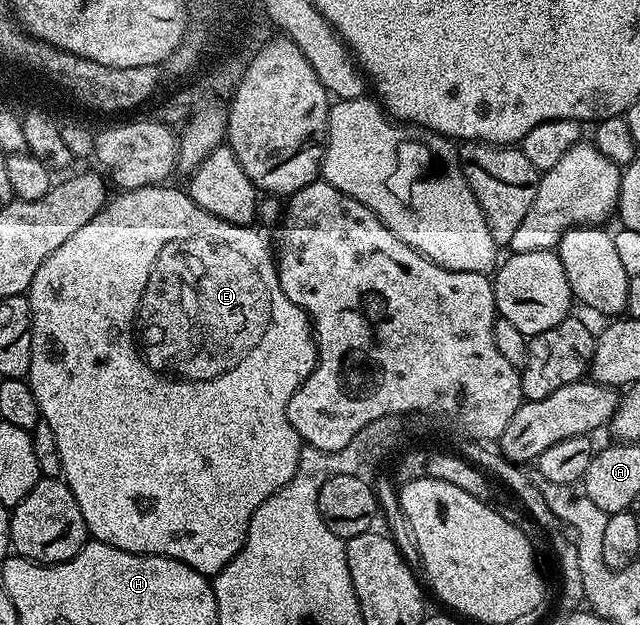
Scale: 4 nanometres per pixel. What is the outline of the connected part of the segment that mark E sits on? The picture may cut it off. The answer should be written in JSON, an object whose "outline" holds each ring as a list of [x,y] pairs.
{"outline":[[[170,186],[132,188],[123,191],[115,200],[113,197],[106,207],[96,214],[96,218],[92,218],[92,222],[88,222],[88,226],[80,226],[80,230],[76,230],[76,234],[72,234],[72,238],[68,238],[68,242],[64,242],[64,246],[60,246],[60,250],[52,250],[52,254],[48,254],[48,258],[44,258],[40,270],[36,270],[36,278],[32,278],[28,289],[30,309],[32,310],[32,366],[28,383],[30,389],[36,394],[36,402],[42,411],[42,419],[48,422],[48,426],[52,426],[52,434],[56,438],[56,446],[62,463],[61,475],[64,477],[66,485],[72,490],[76,502],[80,502],[80,510],[84,514],[87,533],[93,539],[99,540],[101,544],[110,544],[113,548],[119,548],[132,554],[171,556],[174,560],[184,562],[189,568],[199,572],[201,576],[213,578],[220,570],[224,570],[224,566],[228,566],[228,562],[232,562],[232,558],[241,550],[242,543],[246,541],[246,531],[254,511],[269,496],[276,494],[276,490],[284,487],[296,474],[300,450],[304,444],[299,440],[298,432],[292,426],[292,422],[288,422],[288,402],[292,402],[292,394],[296,394],[298,387],[307,380],[310,371],[317,364],[318,346],[312,331],[310,317],[306,315],[303,308],[290,301],[288,294],[284,294],[284,290],[280,286],[278,265],[275,253],[272,251],[271,237],[269,240],[264,233],[257,232],[257,227],[254,226],[224,222],[220,218],[208,214],[208,210],[196,206],[193,198],[183,189],[181,192],[178,188],[166,187]]]}

